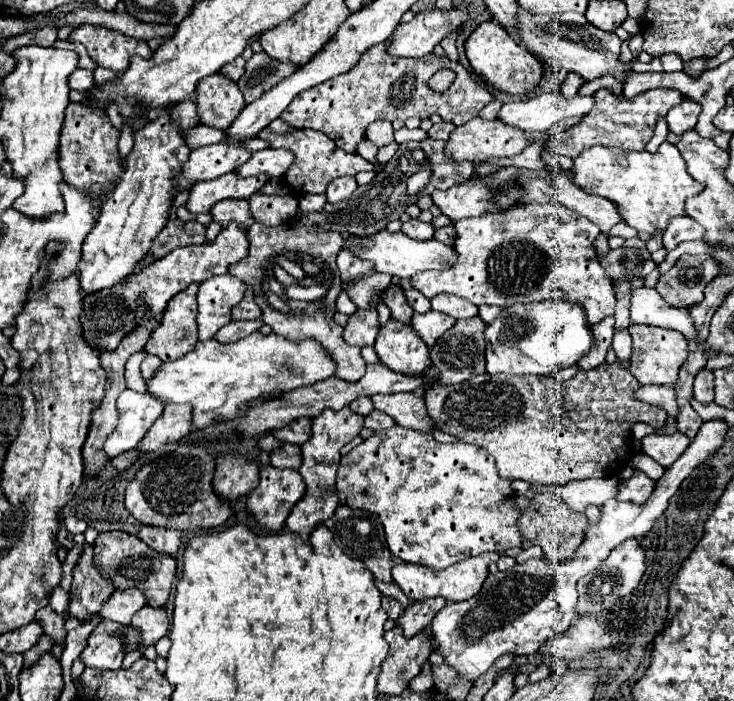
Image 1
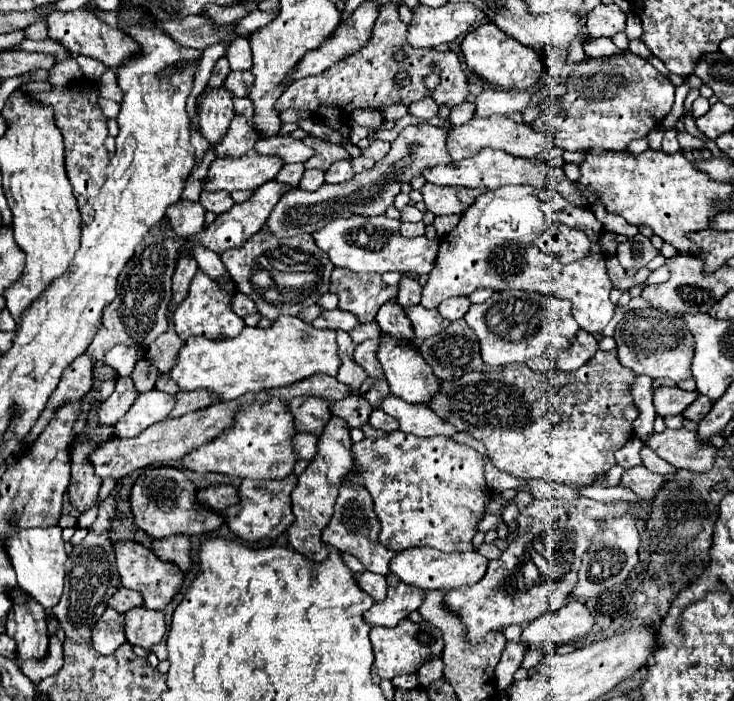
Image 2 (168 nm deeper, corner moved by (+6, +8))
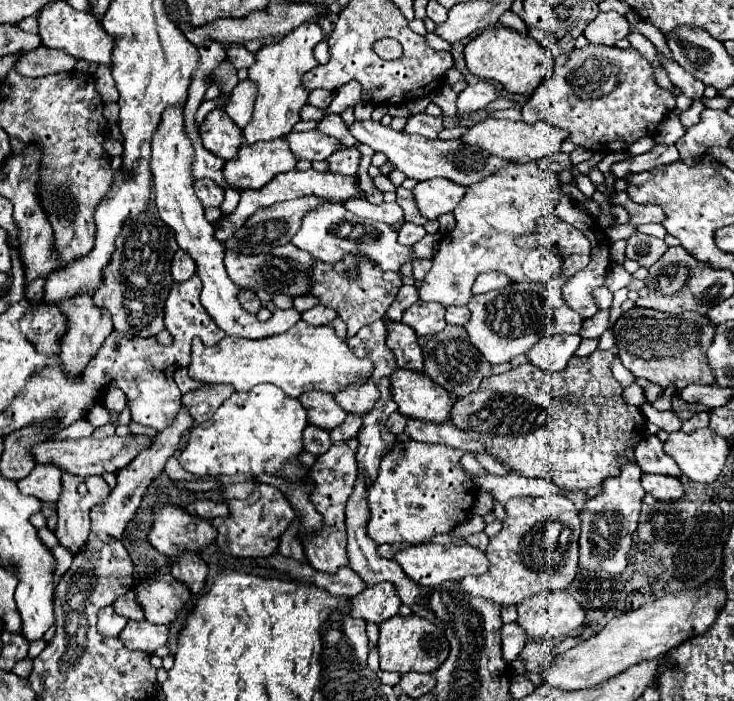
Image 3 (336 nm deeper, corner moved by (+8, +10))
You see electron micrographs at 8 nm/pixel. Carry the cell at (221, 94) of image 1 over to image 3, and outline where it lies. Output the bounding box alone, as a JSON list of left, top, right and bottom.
[199,108,243,162]

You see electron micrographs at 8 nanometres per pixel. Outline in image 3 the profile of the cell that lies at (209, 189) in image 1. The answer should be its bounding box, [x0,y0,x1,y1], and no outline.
[225,138,297,188]

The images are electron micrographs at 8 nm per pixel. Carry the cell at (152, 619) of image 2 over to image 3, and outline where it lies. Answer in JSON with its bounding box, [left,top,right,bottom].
[119,620,167,654]

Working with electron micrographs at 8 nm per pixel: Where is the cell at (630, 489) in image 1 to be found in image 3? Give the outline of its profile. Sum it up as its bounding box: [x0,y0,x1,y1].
[643,474,683,500]

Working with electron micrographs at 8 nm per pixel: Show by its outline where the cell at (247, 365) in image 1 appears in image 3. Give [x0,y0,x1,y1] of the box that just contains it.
[189,320,373,398]

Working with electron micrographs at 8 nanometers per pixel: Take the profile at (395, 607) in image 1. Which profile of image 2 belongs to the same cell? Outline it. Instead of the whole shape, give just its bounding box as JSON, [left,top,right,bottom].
[355,572,387,602]

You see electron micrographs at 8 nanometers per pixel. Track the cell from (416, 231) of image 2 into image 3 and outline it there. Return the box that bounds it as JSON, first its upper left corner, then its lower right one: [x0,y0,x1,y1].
[399,222,427,246]

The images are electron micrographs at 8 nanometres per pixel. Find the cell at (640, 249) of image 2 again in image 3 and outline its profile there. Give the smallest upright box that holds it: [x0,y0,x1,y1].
[627,234,667,268]

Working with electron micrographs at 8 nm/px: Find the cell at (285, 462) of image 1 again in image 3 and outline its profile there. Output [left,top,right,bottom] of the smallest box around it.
[303,426,331,456]

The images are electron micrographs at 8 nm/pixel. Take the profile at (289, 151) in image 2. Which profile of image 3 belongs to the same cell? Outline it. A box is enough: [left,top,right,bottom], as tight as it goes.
[285,130,341,160]

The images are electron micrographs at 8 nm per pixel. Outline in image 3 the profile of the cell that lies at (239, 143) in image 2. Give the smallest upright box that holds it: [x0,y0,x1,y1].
[225,78,257,130]

